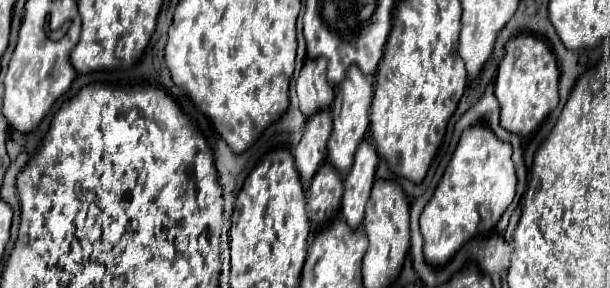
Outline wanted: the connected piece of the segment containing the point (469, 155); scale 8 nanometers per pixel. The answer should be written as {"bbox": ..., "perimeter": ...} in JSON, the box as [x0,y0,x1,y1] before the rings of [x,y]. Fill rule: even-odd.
{"bbox":[420,124,518,264],"perimeter":[[[472,124],[460,134],[454,156],[420,216],[424,258],[428,264],[446,264],[446,260],[450,260],[468,238],[496,226],[502,212],[510,206],[518,186],[510,156],[512,146],[498,140],[486,124]]]}

